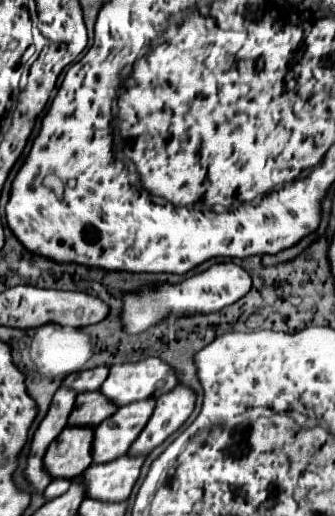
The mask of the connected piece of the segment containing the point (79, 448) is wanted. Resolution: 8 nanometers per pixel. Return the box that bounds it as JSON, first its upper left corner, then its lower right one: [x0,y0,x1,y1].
[44,427,94,479]

